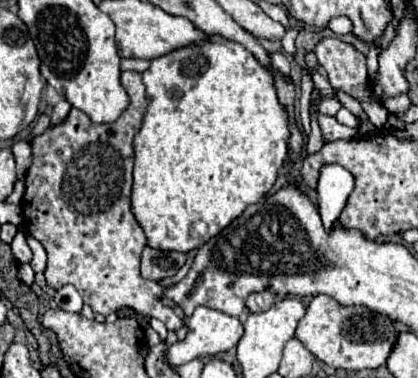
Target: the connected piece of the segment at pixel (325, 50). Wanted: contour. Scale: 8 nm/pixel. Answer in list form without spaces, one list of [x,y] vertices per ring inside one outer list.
[[[322,38],[315,47],[315,54],[319,66],[322,66],[326,72],[328,72],[328,80],[332,84],[332,88],[336,90],[344,90],[346,94],[350,94],[352,98],[356,98],[362,108],[366,110],[366,114],[370,116],[370,122],[376,126],[376,128],[382,128],[388,118],[388,110],[378,100],[372,100],[370,98],[370,92],[368,92],[368,72],[366,72],[366,56],[362,52],[358,52],[352,44],[346,44],[338,38]]]

